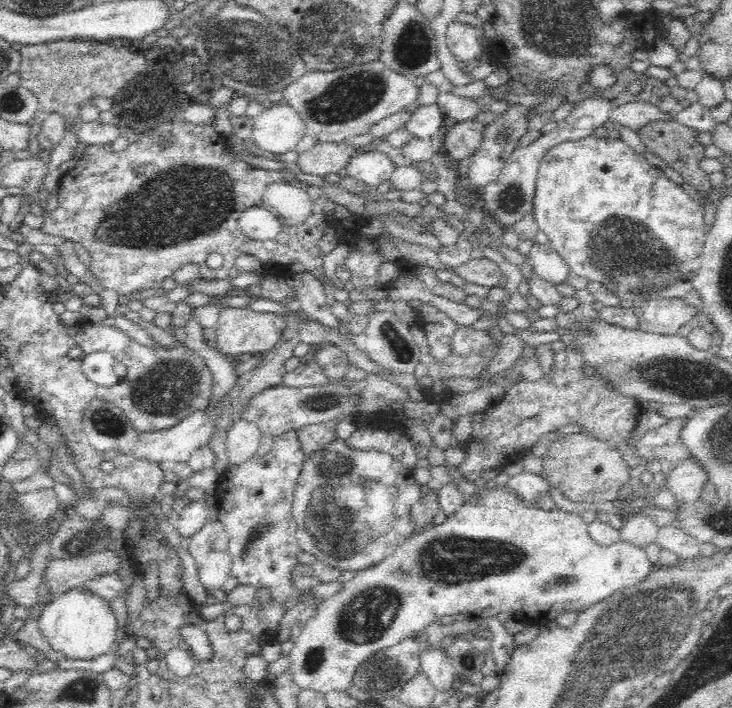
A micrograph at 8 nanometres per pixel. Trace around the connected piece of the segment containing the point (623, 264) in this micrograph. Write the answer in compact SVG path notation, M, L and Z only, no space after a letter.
M590 135L550 145L542 153L536 169L532 204L533 209L531 212L536 219L537 227L548 236L552 249L562 255L570 271L586 278L587 281L596 280L604 284L606 288L616 293L618 298L632 302L636 299L684 298L685 294L692 290L693 281L701 268L701 254L705 245L704 210L684 191L682 186L674 184L662 171L650 166L642 154L632 151L621 139L607 136L594 138L594 136Z

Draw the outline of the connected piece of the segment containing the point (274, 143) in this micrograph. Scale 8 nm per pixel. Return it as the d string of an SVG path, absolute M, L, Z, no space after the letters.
M283 101L260 111L252 125L251 142L274 154L293 150L307 132L300 114Z

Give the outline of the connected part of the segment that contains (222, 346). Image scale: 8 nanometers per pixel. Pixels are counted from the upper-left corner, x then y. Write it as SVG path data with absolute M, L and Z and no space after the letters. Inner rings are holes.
M222 304L218 313L215 335L215 349L223 355L234 359L243 353L255 354L260 352L266 354L278 340L284 326L283 316L274 313L256 312L252 308L233 308L228 304Z

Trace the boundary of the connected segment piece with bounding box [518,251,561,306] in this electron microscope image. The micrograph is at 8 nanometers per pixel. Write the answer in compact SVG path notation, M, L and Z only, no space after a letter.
M520 251L520 264L518 264L518 272L522 276L522 283L527 286L528 293L537 298L540 304L554 304L556 306L560 301L561 294L555 287L556 284L545 280L536 273L532 259L529 254Z

